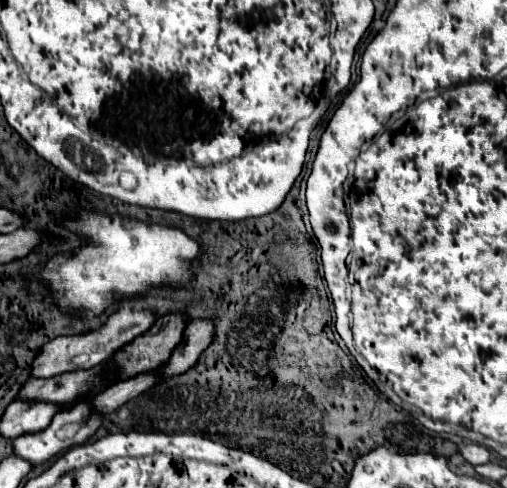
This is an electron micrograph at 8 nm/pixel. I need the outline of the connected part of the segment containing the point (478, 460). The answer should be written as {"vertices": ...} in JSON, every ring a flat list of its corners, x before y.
{"vertices":[[470,442,470,444,462,446,462,448,460,448,460,452,462,452,462,456,464,456,470,464,474,464,474,466,490,462,490,450,488,450,486,446,480,446,480,444]]}

